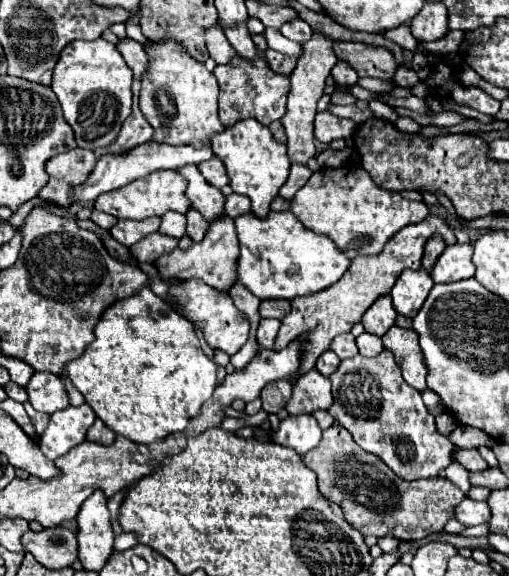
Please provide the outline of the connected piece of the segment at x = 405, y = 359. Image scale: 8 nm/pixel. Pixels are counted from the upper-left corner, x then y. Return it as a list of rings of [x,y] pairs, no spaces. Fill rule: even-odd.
[[[398,325],[382,335],[382,343],[388,351],[394,353],[394,359],[400,365],[406,383],[418,391],[424,391],[428,367],[424,367],[424,353],[420,351],[418,339],[420,335],[416,335],[412,329],[402,329]]]

